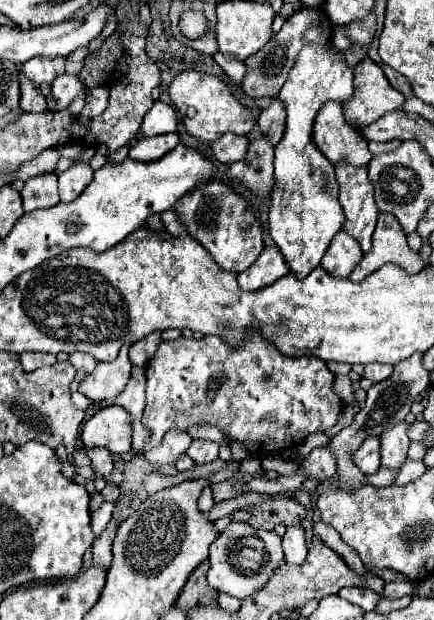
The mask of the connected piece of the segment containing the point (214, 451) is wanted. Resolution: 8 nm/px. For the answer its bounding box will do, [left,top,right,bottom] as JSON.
[187,440,219,464]

